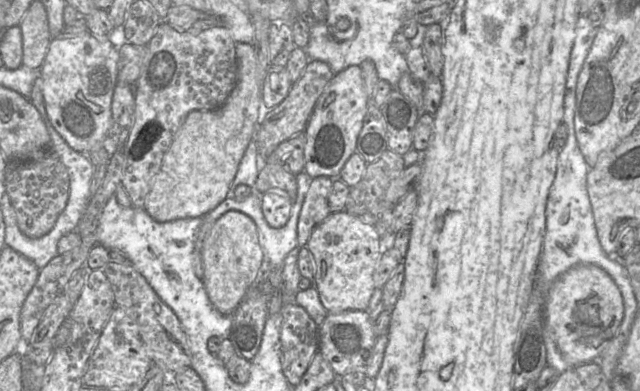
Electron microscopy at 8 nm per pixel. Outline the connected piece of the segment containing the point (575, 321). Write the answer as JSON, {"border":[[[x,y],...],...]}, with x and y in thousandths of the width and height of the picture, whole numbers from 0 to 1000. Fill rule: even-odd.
{"border":[[[902,678],[859,737],[848,801],[848,859],[858,849],[895,936],[934,921],[975,813],[972,752],[956,708],[931,678]]]}

